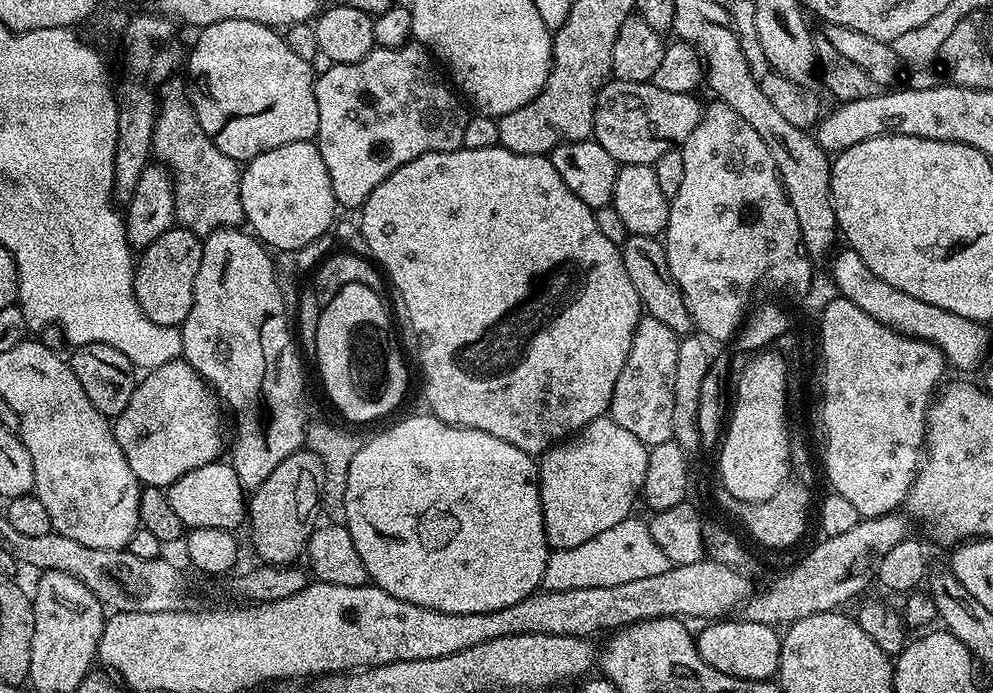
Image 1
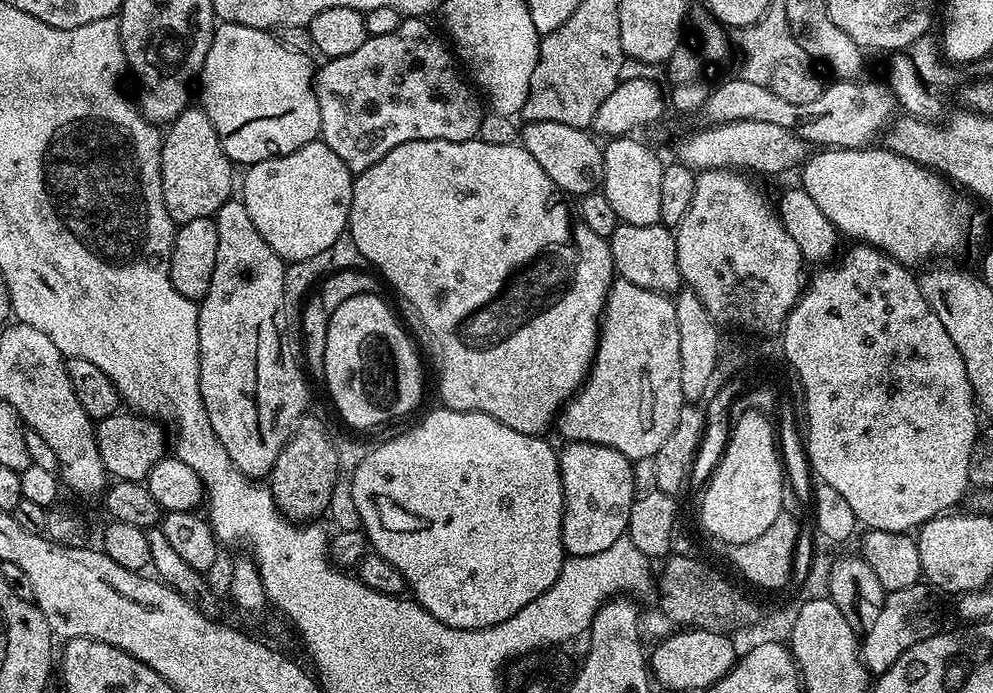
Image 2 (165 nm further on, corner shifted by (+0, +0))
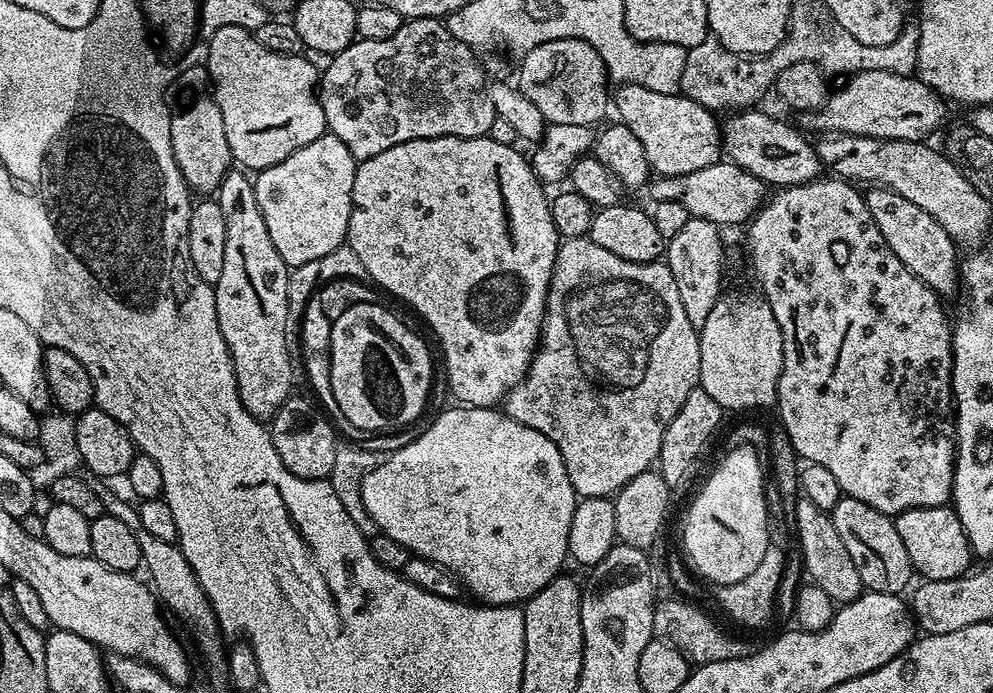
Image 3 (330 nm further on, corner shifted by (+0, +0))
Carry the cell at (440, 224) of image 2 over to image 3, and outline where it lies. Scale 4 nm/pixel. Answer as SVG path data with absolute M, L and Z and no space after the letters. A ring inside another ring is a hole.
M488 135L474 138L422 138L390 146L390 150L382 150L382 154L374 154L359 161L354 174L347 247L352 247L357 262L368 271L367 279L373 285L379 286L385 293L393 292L402 303L409 304L432 327L432 332L440 339L440 348L444 351L444 372L448 375L448 384L452 387L453 394L460 399L457 401L470 408L496 408L508 395L508 391L518 386L527 374L540 342L548 287L552 281L556 255L562 243L562 237L558 234L554 218L550 214L549 193L544 193L547 192L545 185L536 177L529 157L515 152L516 150L513 145L494 142Z

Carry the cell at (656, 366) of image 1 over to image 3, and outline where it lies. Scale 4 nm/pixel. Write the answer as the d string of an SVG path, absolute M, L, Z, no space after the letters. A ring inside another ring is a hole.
M587 238L564 240L548 287L539 345L522 382L504 397L503 411L514 422L546 434L558 446L577 497L611 497L630 478L638 478L638 474L649 471L659 461L666 426L670 426L690 390L700 382L699 340L699 331L686 318L667 263L626 262L626 258L602 250L602 246Z

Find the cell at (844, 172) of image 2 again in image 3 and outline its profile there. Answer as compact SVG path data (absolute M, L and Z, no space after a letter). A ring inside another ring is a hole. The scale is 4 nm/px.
M736 110L722 124L722 152L731 163L742 166L766 186L809 184L821 175L822 165L815 147L799 127L791 128L784 120L760 110Z

